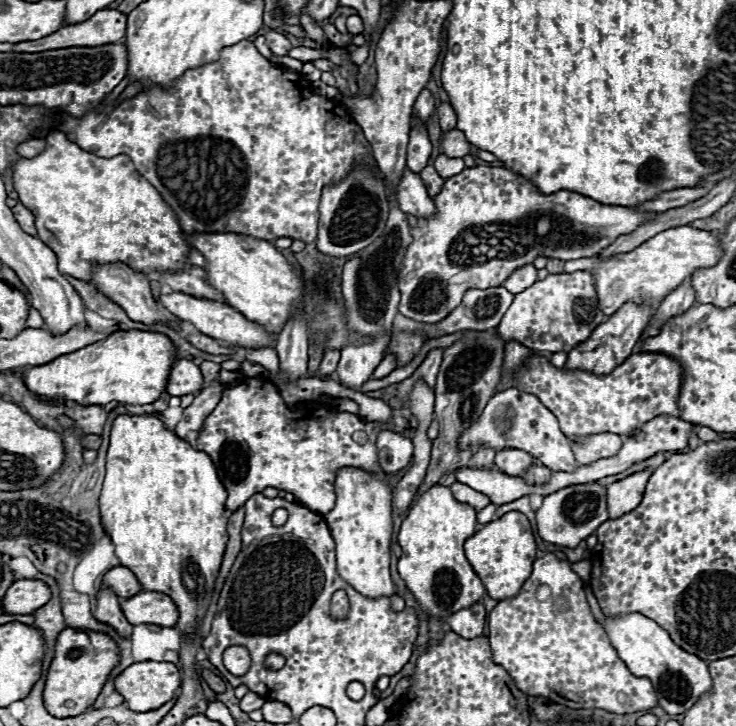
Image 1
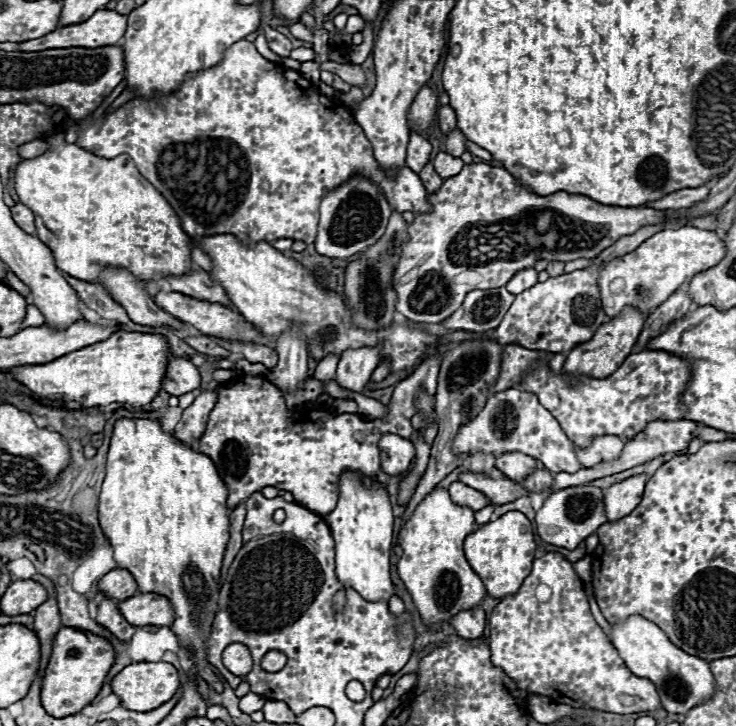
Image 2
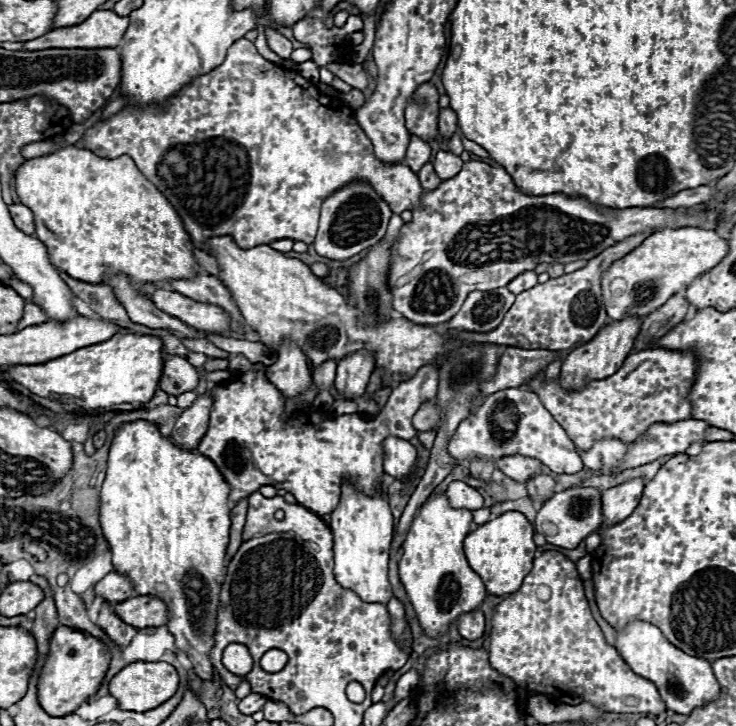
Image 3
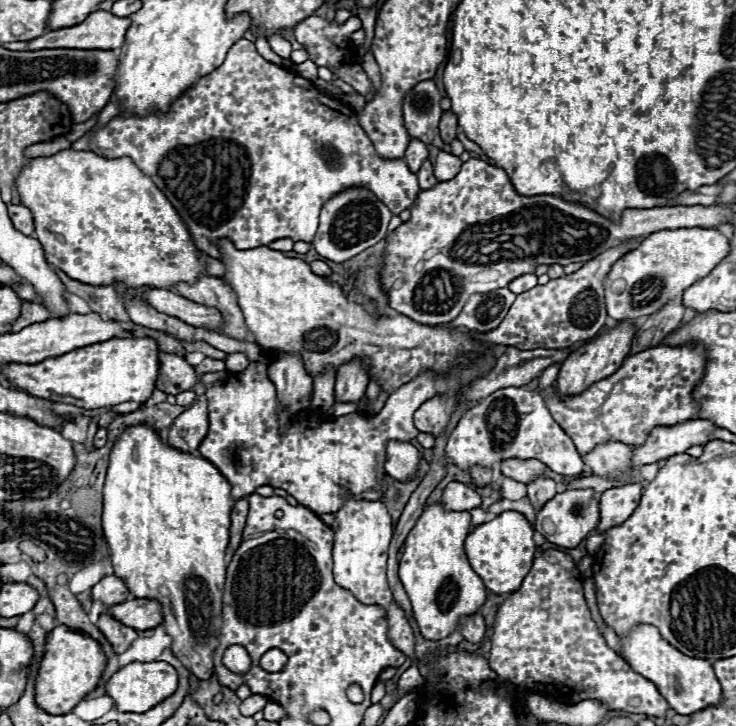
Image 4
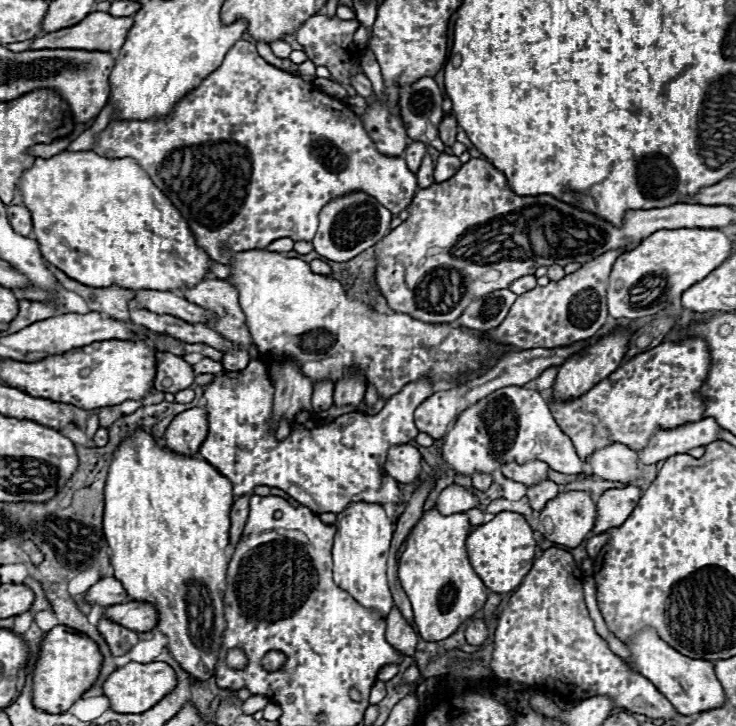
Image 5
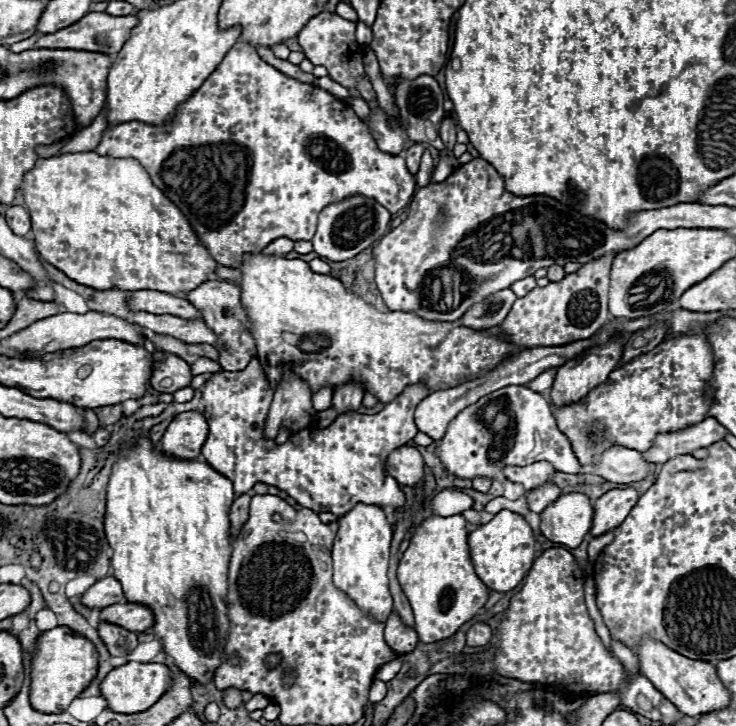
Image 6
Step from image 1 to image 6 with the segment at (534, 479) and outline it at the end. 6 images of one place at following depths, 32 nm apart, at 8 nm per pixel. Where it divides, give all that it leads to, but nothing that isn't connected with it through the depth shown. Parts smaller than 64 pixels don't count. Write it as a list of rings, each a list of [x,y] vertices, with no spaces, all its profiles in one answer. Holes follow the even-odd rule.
[[[548,484],[548,486],[538,486],[536,490],[528,490],[526,498],[528,498],[528,506],[532,512],[542,512],[548,504],[552,504],[556,498],[560,496],[560,488],[556,484]]]

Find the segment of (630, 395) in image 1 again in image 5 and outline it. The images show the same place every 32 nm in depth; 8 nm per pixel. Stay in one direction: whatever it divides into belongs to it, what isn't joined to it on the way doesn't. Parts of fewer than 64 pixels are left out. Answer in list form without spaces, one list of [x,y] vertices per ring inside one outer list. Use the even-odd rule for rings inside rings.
[[[690,338],[682,342],[662,342],[660,346],[626,360],[614,374],[592,386],[592,390],[580,398],[568,402],[550,398],[548,406],[562,432],[574,442],[582,462],[586,462],[594,450],[612,442],[642,450],[654,430],[702,420],[704,404],[696,392],[708,376],[708,368],[710,354],[704,340]]]

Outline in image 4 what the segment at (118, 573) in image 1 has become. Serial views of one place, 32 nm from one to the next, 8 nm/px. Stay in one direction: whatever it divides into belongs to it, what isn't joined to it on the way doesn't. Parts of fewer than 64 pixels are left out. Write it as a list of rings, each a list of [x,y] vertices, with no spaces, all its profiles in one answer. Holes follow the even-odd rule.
[[[114,574],[104,576],[94,588],[92,588],[92,598],[100,600],[106,606],[114,606],[120,602],[126,602],[130,598],[134,598],[126,586],[126,582]]]

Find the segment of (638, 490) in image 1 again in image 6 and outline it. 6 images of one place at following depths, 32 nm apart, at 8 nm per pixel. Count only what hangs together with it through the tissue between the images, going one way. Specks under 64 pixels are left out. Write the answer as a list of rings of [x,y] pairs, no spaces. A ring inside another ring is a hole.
[[[616,488],[608,490],[594,502],[594,522],[590,536],[600,536],[624,522],[632,506],[636,506],[640,494],[634,488]]]

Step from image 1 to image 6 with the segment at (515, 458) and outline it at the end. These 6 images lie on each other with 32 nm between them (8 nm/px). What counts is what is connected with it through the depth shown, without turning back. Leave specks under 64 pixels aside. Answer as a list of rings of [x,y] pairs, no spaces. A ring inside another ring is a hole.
[[[532,462],[528,466],[506,466],[504,468],[504,476],[512,482],[522,484],[526,490],[552,482],[552,474],[554,474],[554,468],[548,462]]]

